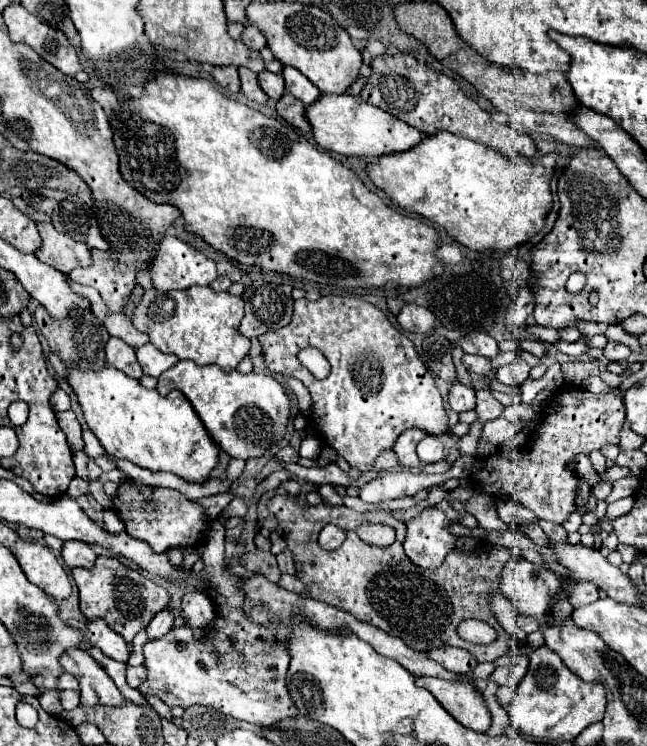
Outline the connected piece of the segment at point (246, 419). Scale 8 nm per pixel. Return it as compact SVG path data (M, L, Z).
M179 361L157 379L157 391L161 395L167 395L171 389L179 389L191 401L211 437L233 459L247 461L263 457L285 437L285 427L291 415L291 399L287 397L285 387L271 375L243 375L239 371L225 373L217 365Z

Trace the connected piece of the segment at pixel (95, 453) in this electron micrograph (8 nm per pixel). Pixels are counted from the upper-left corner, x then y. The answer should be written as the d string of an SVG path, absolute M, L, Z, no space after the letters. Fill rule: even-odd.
M83 431L83 439L85 439L85 453L87 453L87 457L91 457L91 459L95 459L95 457L99 457L99 455L105 455L105 451L103 451L103 447L99 445L99 439L93 435L93 431Z

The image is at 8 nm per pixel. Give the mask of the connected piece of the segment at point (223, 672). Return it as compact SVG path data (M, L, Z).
M213 521L209 525L209 535L207 535L207 545L205 551L201 555L203 563L205 563L205 583L215 591L211 597L213 609L215 609L215 623L211 623L211 627L207 627L207 639L201 639L199 643L195 643L191 629L181 625L171 629L163 639L157 641L149 641L143 651L145 651L145 667L147 667L147 679L143 681L143 685L139 685L139 691L145 693L153 693L157 697L161 697L169 707L189 707L189 705L211 705L219 711L223 711L225 715L231 715L235 719L241 721L249 721L255 725L265 725L265 727L273 727L277 725L281 719L285 717L297 717L297 707L291 703L291 697L287 693L285 687L285 673L289 667L289 653L277 645L275 637L273 637L273 629L271 627L261 627L261 625L253 625L245 613L243 613L243 599L245 595L237 589L237 581L241 581L237 575L231 575L225 569L223 557L225 557L225 527L219 521Z

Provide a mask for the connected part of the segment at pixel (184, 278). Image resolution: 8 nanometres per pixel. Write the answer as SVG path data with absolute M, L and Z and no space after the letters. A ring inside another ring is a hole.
M163 237L149 275L159 291L211 285L217 279L215 261L177 237Z

